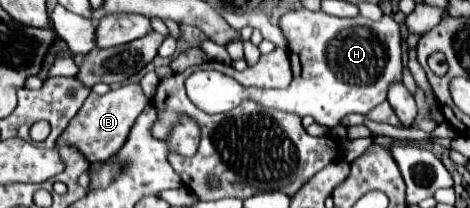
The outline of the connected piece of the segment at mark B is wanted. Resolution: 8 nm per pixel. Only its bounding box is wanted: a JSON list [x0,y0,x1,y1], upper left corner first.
[61,85,147,163]

